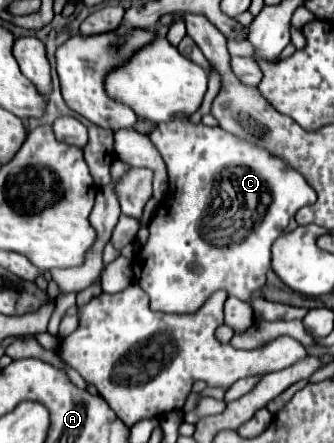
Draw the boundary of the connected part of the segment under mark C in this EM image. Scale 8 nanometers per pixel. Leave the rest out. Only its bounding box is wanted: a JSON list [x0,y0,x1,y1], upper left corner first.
[134,115,316,313]

